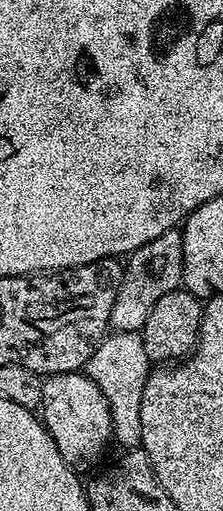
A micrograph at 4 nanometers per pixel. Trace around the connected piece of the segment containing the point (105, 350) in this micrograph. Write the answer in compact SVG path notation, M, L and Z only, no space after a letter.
M112 332L104 337L101 344L93 351L85 372L93 383L105 395L111 404L111 423L113 437L123 447L135 447L141 439L141 395L145 391L147 377L151 374L153 363L149 355L145 355L145 343L142 332Z

